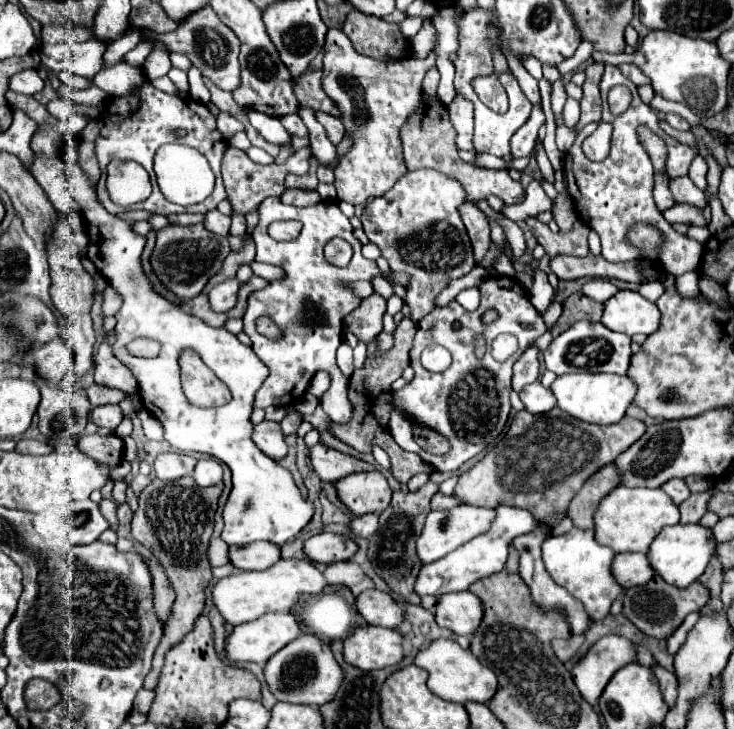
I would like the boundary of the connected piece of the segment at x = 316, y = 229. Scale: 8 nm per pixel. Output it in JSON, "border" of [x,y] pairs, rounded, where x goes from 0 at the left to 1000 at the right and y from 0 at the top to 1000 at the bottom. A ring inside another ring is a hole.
{"border":[[[362,272],[354,280],[354,305],[343,318],[343,329],[349,335],[349,359],[362,359],[381,365],[390,373],[387,384],[368,387],[360,398],[351,398],[341,403],[338,422],[332,431],[332,455],[343,466],[346,483],[360,494],[368,513],[360,521],[357,532],[349,540],[349,560],[365,560],[365,557],[390,557],[411,546],[417,538],[425,516],[433,508],[441,508],[450,513],[450,531],[444,546],[437,547],[437,558],[447,568],[452,579],[469,582],[474,579],[480,560],[474,551],[474,519],[466,513],[458,499],[458,477],[466,469],[466,442],[469,433],[482,425],[490,412],[480,406],[466,387],[471,384],[488,384],[496,381],[501,387],[510,384],[510,379],[526,379],[512,359],[499,357],[493,351],[493,335],[480,321],[477,302],[463,291],[458,277],[433,277],[420,285],[403,285],[390,283],[381,277],[381,272]],[[376,302],[409,302],[414,307],[411,321],[403,329],[395,332],[376,332],[365,324],[365,310]],[[463,324],[474,329],[482,340],[482,351],[471,368],[452,365],[441,354],[441,337],[450,326]],[[351,433],[368,433],[373,442],[387,453],[387,464],[368,466],[349,455],[346,439]]]}

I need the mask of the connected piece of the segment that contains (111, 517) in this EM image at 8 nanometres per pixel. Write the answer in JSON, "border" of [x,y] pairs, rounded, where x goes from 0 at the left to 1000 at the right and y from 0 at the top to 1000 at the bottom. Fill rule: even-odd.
{"border":[[[139,686],[136,689],[136,702],[142,705],[142,711],[147,711],[150,724],[158,727],[161,719],[158,719],[158,691],[155,691],[155,686]]]}

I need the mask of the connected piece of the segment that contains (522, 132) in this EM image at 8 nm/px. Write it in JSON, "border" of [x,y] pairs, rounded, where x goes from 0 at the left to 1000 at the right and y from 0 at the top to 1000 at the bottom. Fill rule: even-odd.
{"border":[[[725,145],[725,156],[722,156],[719,167],[698,187],[695,198],[698,198],[698,214],[700,217],[711,217],[728,206],[733,178],[741,167],[744,167],[744,159],[741,159],[738,145]]]}

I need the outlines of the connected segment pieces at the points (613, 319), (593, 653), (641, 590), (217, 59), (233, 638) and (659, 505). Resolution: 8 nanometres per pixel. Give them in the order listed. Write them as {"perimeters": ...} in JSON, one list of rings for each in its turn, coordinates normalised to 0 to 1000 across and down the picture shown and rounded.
{"perimeters":[[[[845,398],[823,417],[820,444],[856,461],[891,458],[899,447],[899,425],[864,398]]],[[[823,872],[817,875],[801,897],[782,914],[782,936],[804,966],[812,966],[828,933],[853,911],[866,908],[864,881],[847,872]]],[[[896,787],[877,804],[864,804],[864,807],[856,807],[847,826],[850,826],[850,845],[872,864],[877,867],[880,872],[888,872],[888,875],[910,875],[929,853],[932,848],[940,842],[940,840],[951,840],[962,831],[967,820],[967,812],[959,801],[954,798],[946,798],[943,804],[937,807],[921,807],[910,798],[905,798],[905,793],[899,793]]],[[[278,8],[275,14],[262,19],[256,27],[251,27],[237,44],[215,49],[215,55],[226,63],[229,71],[256,74],[256,80],[262,82],[262,91],[267,88],[267,93],[278,104],[283,104],[297,121],[316,126],[327,118],[327,85],[324,85],[327,55],[311,36],[305,38],[305,30],[294,22],[289,8]]],[[[376,840],[376,842],[360,842],[343,853],[332,853],[319,861],[319,867],[308,878],[308,900],[316,911],[327,908],[351,908],[362,911],[371,897],[376,897],[381,889],[387,889],[392,881],[409,872],[409,853],[398,840]]],[[[842,667],[834,672],[815,694],[809,705],[812,716],[812,741],[820,749],[834,752],[837,757],[883,757],[888,741],[896,735],[896,730],[905,722],[916,722],[926,716],[926,700],[905,678],[899,669],[896,672],[883,672],[883,669],[853,669]]]]}

